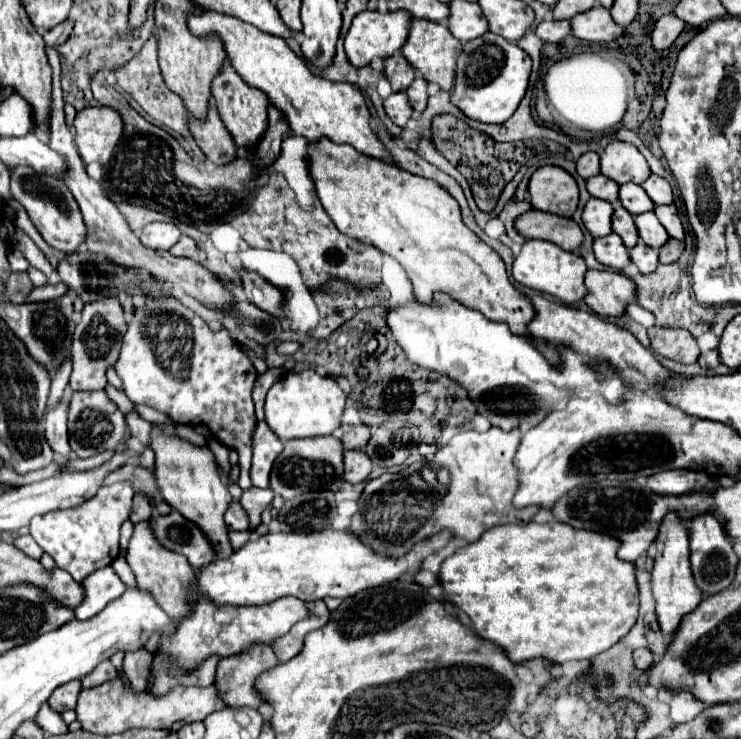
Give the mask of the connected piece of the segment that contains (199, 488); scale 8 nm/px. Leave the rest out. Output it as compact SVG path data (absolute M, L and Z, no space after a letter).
M157 425L151 427L149 447L155 453L153 475L155 475L155 483L157 483L161 497L173 509L177 509L181 515L185 515L185 519L197 523L205 531L205 535L209 535L209 539L217 547L219 559L225 555L231 555L233 549L229 545L227 525L223 521L223 515L231 503L231 495L219 473L219 465L215 461L213 451L207 445L203 445L203 447L195 445L191 441L181 439L179 435L165 435Z

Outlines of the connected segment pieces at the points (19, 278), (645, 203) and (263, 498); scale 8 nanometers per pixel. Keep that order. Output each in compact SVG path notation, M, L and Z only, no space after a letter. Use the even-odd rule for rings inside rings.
M11 273L5 285L9 287L9 299L13 299L13 303L25 303L27 295L33 291L33 283L27 273Z
M635 183L621 185L619 199L621 199L621 205L625 205L629 209L629 213L633 213L633 215L641 215L645 211L655 209L655 203L649 199L649 195L643 191L643 187L635 185Z
M249 487L243 491L241 495L241 505L243 509L249 513L251 519L251 531L261 523L261 511L273 501L273 491L271 487L267 489L259 489L259 487Z

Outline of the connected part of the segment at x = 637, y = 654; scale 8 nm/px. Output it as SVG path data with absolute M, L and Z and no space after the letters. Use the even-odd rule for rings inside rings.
M641 647L641 649L635 649L635 651L633 651L633 661L635 661L635 667L637 667L639 671L647 671L647 669L653 665L655 657L653 657L653 653L651 653L649 649Z

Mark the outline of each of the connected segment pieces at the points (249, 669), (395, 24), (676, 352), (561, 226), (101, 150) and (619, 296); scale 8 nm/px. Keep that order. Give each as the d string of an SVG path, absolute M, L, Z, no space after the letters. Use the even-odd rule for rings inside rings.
M257 647L249 655L233 655L217 665L215 687L229 707L259 707L263 701L253 691L253 681L263 671L277 665L271 647Z
M361 11L347 35L345 35L345 53L349 57L349 61L355 67L363 67L369 65L373 57L389 57L393 55L397 49L401 49L409 37L409 23L411 23L411 13L409 11L387 11L387 13L379 13L379 11Z
M651 327L649 339L653 351L663 357L669 357L679 363L695 363L699 357L699 347L695 337L687 329L671 329L671 327Z
M527 211L515 221L519 233L527 239L545 239L561 249L575 251L583 245L583 229L569 217L545 213L545 211Z
M87 107L77 113L77 147L85 163L107 163L123 135L121 115L111 107Z
M589 269L585 273L585 287L585 303L597 315L623 315L627 303L635 301L633 281L617 271Z

